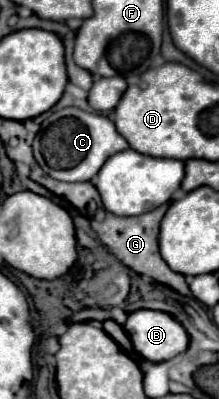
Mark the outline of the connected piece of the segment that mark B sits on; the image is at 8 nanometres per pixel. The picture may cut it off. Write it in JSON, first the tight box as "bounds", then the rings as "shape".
{"bounds":[125,309,189,363],"shape":[[[139,309],[129,313],[125,331],[135,351],[151,363],[173,359],[189,347],[189,335],[183,325],[163,311]]]}

